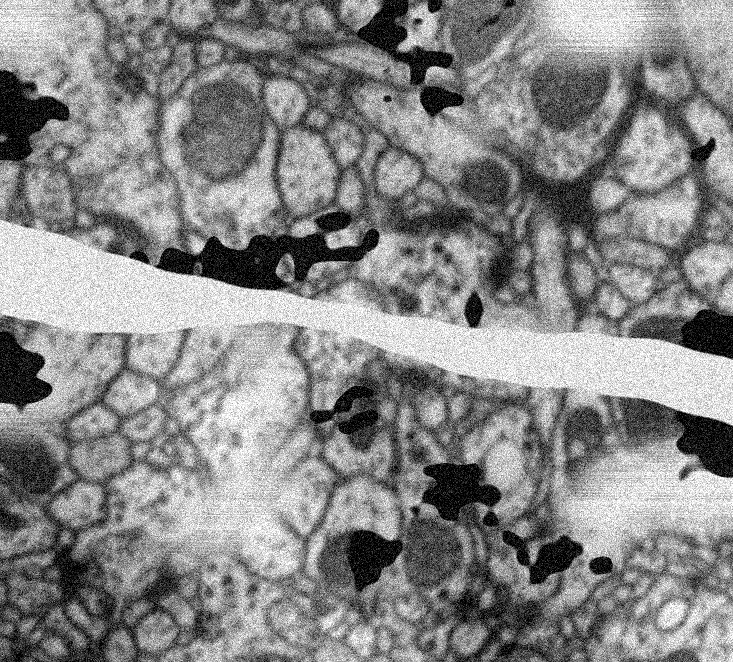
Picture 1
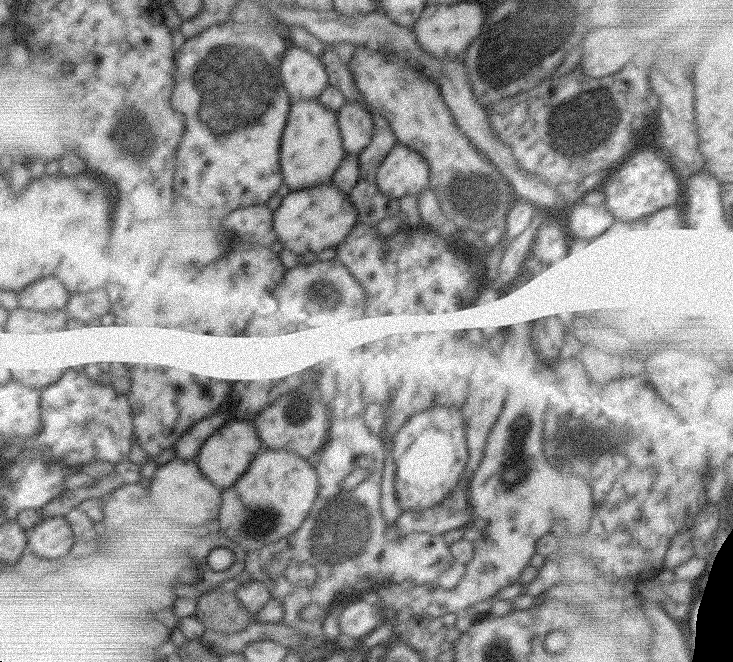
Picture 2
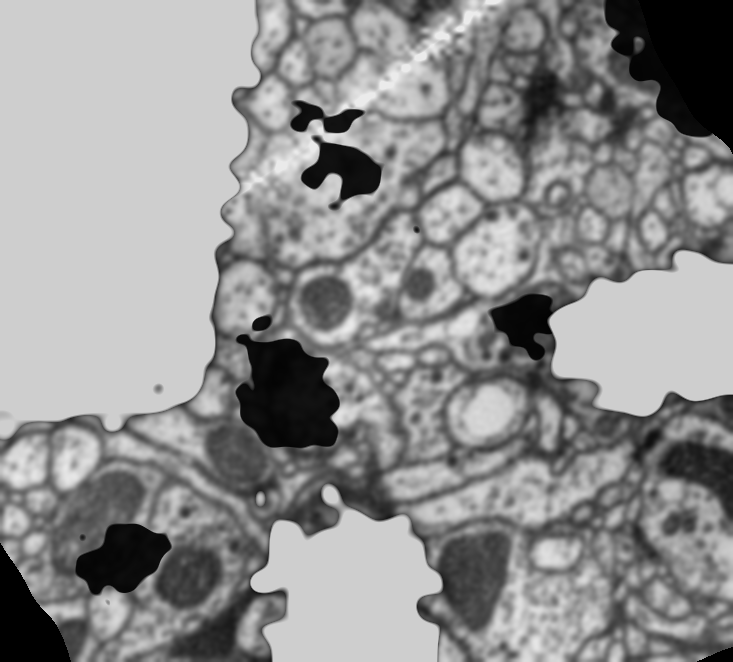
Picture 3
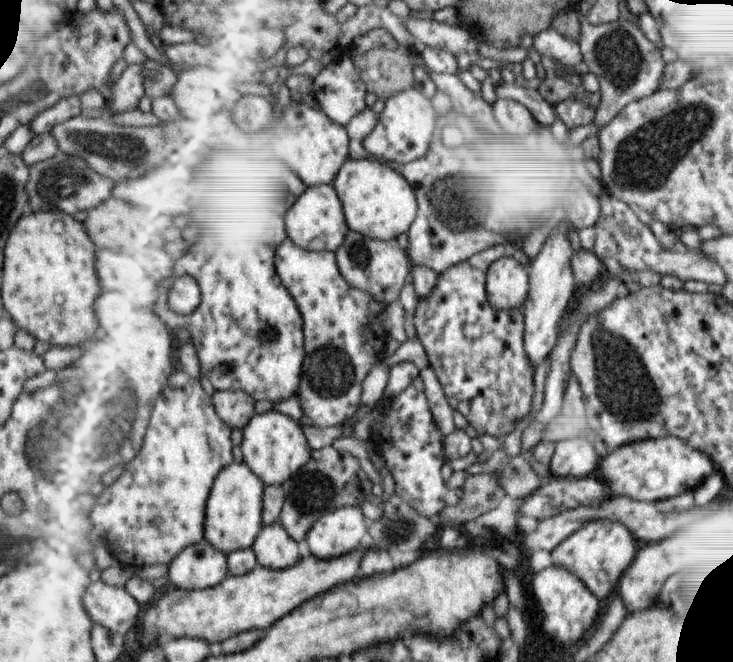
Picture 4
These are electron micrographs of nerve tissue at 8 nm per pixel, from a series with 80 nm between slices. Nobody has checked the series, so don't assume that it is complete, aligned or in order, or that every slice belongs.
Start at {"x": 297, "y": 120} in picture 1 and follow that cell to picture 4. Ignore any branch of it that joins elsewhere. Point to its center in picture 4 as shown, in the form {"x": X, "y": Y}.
{"x": 200, "y": 566}

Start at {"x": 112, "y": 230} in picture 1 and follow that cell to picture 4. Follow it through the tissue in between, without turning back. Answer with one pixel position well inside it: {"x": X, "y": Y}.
{"x": 47, "y": 284}

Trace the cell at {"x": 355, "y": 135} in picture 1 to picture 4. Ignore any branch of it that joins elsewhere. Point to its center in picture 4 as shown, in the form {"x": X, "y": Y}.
{"x": 274, "y": 547}

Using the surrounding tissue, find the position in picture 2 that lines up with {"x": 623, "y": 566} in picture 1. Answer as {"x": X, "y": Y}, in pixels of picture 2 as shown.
{"x": 525, "y": 580}

